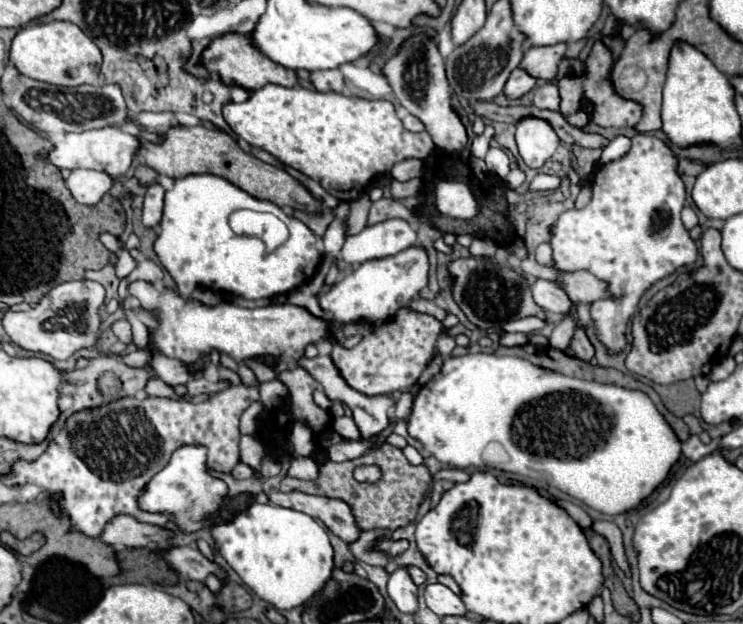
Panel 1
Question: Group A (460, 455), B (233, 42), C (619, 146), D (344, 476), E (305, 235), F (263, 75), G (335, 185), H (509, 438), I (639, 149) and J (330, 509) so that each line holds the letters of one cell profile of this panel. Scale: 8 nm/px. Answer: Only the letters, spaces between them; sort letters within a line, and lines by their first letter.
A H
B F
C
D
E
G
I
J

